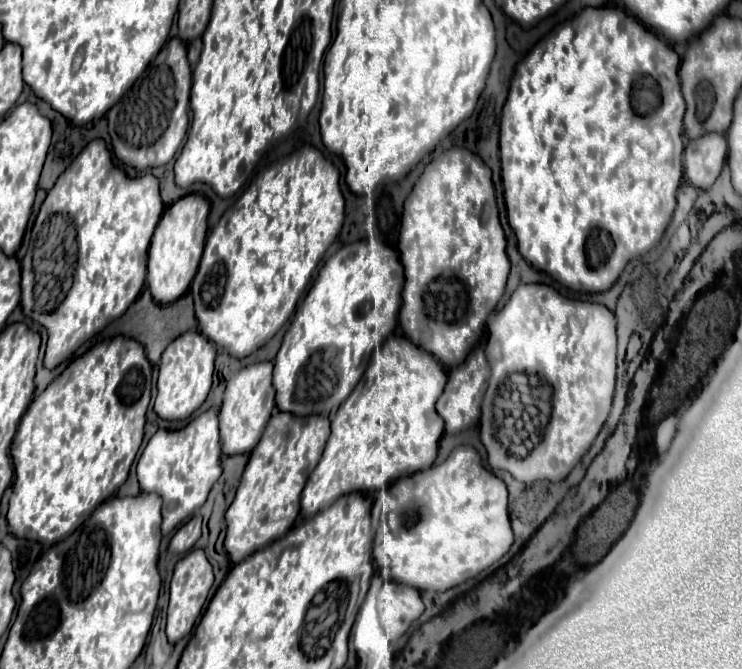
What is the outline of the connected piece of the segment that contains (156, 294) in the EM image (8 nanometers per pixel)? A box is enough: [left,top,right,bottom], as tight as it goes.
[146,192,210,304]

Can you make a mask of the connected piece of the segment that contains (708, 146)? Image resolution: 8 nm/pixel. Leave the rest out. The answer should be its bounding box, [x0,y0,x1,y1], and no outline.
[684,132,726,188]

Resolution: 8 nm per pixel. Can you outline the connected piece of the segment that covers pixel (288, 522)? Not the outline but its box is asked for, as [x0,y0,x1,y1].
[224,410,330,562]

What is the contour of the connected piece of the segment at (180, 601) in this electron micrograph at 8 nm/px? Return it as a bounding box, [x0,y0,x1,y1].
[166,548,214,644]

